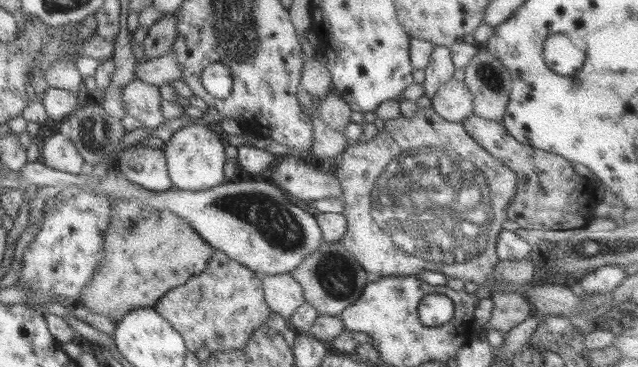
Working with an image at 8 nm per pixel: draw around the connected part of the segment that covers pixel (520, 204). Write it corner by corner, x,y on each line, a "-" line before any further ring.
473,114
465,118
462,124
485,151
518,175
515,195
506,209
509,220
523,229
565,231
585,228
594,218
593,207
597,203
595,187
589,179
577,175
567,159
517,141
501,121
489,121

